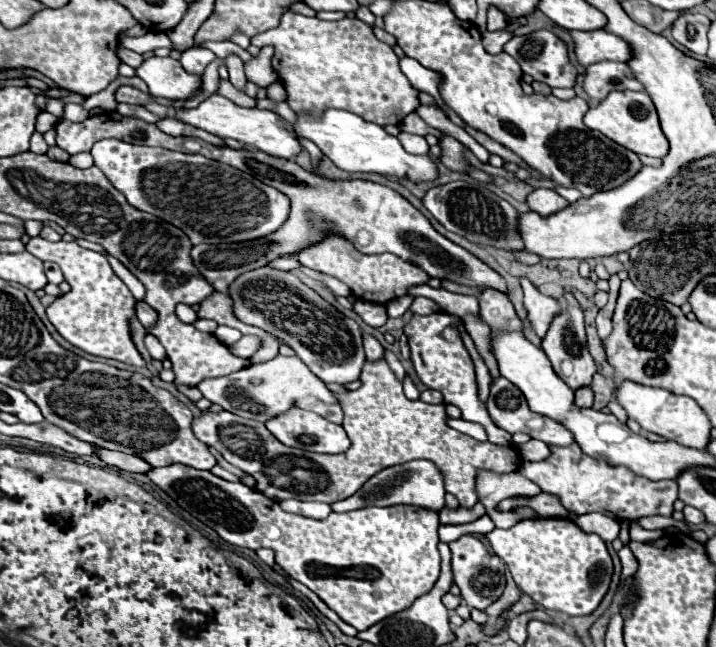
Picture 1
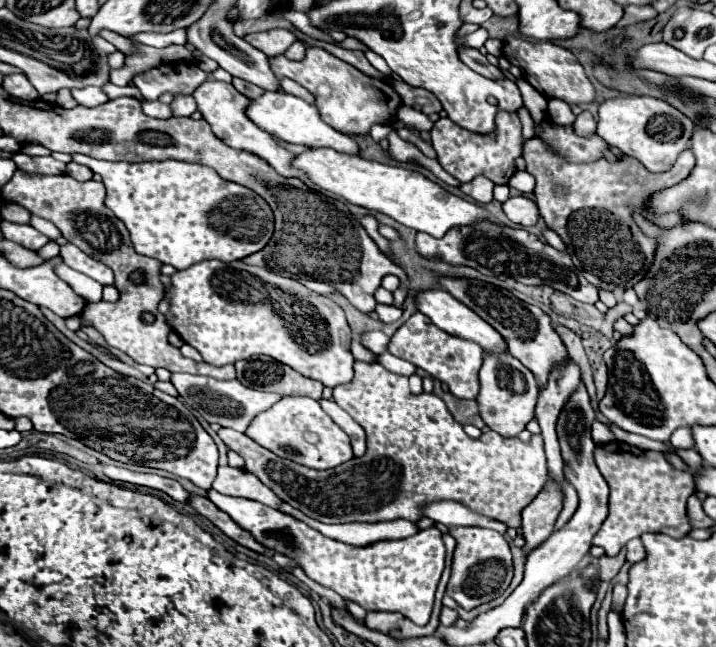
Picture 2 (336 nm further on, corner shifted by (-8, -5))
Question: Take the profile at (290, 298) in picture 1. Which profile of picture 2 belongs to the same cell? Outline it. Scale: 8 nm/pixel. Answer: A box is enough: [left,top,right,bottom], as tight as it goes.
[163,261,353,389]

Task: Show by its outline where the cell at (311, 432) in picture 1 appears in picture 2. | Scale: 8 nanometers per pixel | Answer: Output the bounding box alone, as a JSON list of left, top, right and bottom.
[245,397,353,469]

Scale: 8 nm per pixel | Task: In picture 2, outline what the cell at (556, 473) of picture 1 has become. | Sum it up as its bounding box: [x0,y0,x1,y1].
[595,441,695,557]

